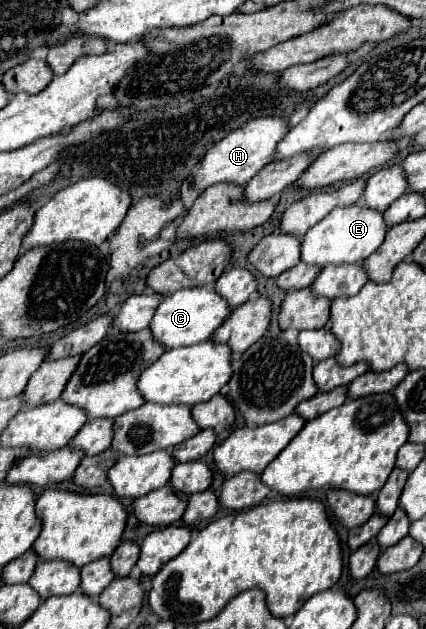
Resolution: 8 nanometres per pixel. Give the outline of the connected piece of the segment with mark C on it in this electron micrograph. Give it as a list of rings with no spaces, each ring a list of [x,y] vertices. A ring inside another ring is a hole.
[[[206,287],[182,289],[170,297],[164,297],[164,301],[158,305],[150,321],[150,333],[152,333],[152,339],[160,343],[164,349],[196,345],[200,341],[208,341],[212,337],[212,331],[222,325],[228,313],[230,313],[230,307],[226,307],[226,301],[220,295],[214,295],[214,291]]]

